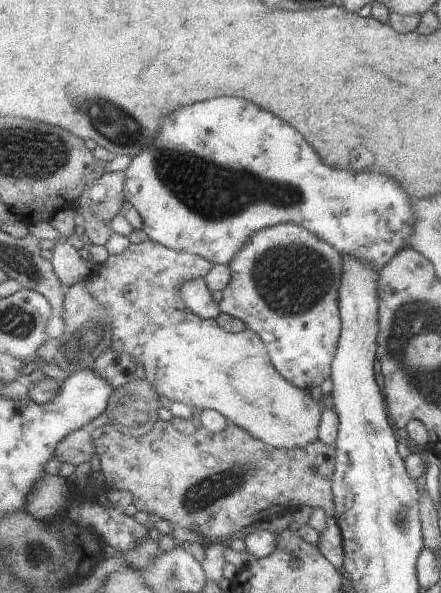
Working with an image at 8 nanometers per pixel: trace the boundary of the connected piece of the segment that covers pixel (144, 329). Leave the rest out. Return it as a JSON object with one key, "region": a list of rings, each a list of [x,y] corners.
{"region":[[[149,239],[130,244],[121,254],[108,256],[105,262],[97,266],[94,274],[87,278],[85,286],[89,294],[105,305],[112,315],[111,348],[133,356],[137,364],[143,366],[145,379],[159,396],[165,396],[171,402],[187,404],[199,411],[216,410],[257,440],[278,449],[315,445],[319,441],[319,426],[325,407],[321,401],[315,400],[308,389],[301,390],[279,374],[259,334],[249,328],[238,333],[227,332],[215,319],[201,318],[183,302],[181,288],[189,280],[205,278],[215,265],[201,256],[177,252]]]}

